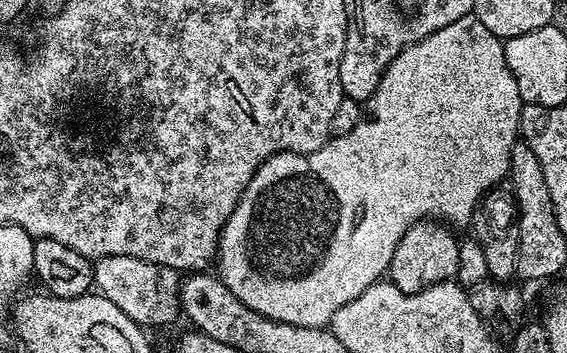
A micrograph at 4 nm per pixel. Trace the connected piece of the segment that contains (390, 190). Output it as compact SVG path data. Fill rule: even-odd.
M474 16L454 20L454 24L446 24L446 28L438 28L438 32L410 43L398 52L398 56L394 56L392 63L384 70L376 91L367 100L366 109L354 132L346 132L346 136L329 137L328 143L313 154L275 154L260 165L258 172L254 172L234 212L230 212L226 224L220 229L220 245L216 248L214 259L220 281L231 294L242 300L242 304L246 304L246 308L263 318L306 328L327 327L334 312L342 308L342 304L350 304L350 300L362 296L366 288L387 275L394 248L398 248L398 240L406 236L414 223L443 220L452 228L467 227L471 223L472 214L476 211L481 196L486 191L499 187L503 183L500 181L508 178L510 152L520 132L521 105L518 84L514 84L514 76L506 64L504 42L496 38L494 32L490 32L490 28L482 24L482 20Z

